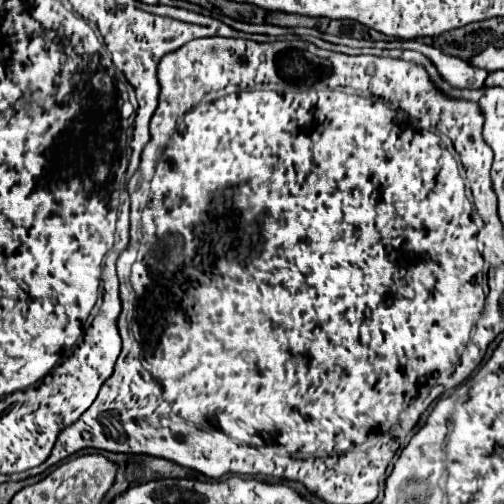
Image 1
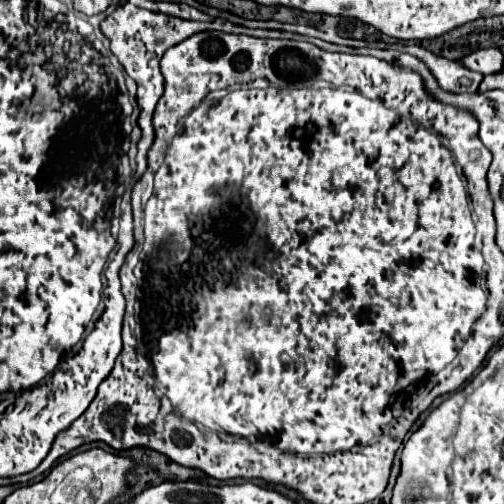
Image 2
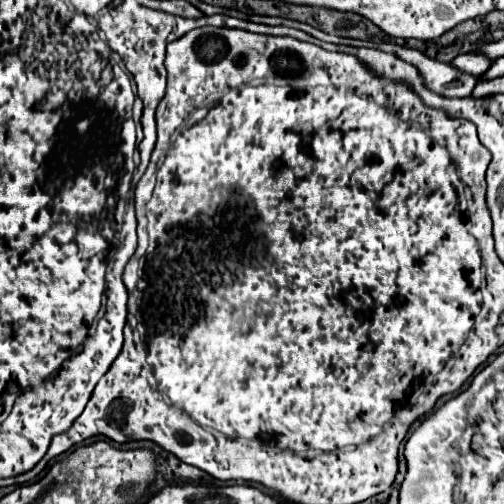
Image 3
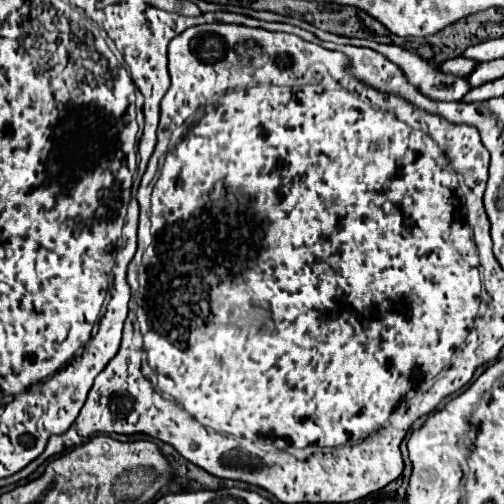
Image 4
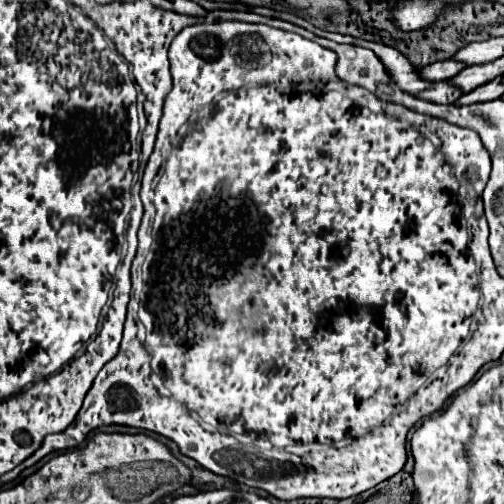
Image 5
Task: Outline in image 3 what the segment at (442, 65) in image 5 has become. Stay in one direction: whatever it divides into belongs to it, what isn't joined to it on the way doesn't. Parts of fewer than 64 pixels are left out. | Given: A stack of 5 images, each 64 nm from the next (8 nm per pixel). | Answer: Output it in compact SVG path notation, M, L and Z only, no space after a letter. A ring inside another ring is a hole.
M462 54L456 60L452 60L454 68L460 68L460 72L468 72L472 76L484 74L490 64L492 64L492 60L488 60L486 56L480 56L480 54Z

